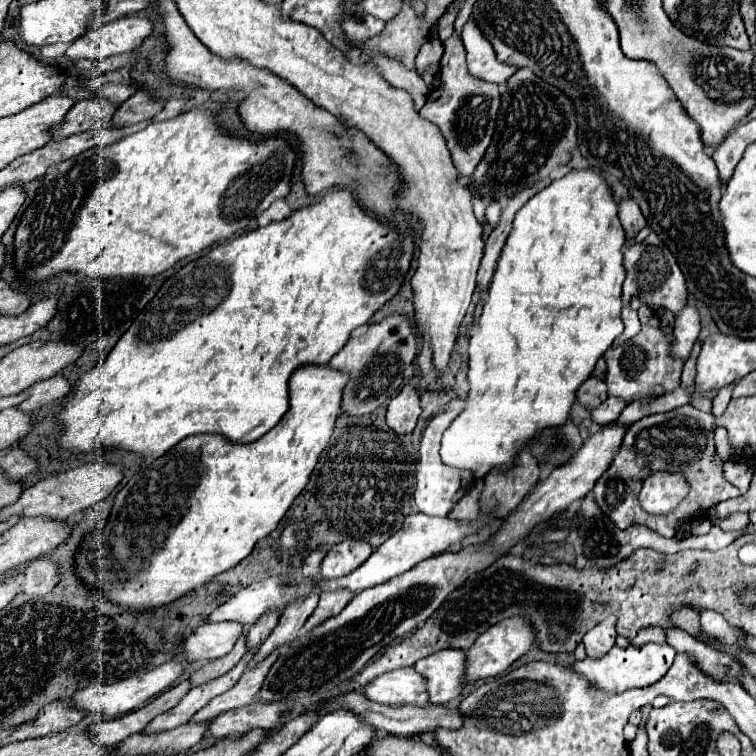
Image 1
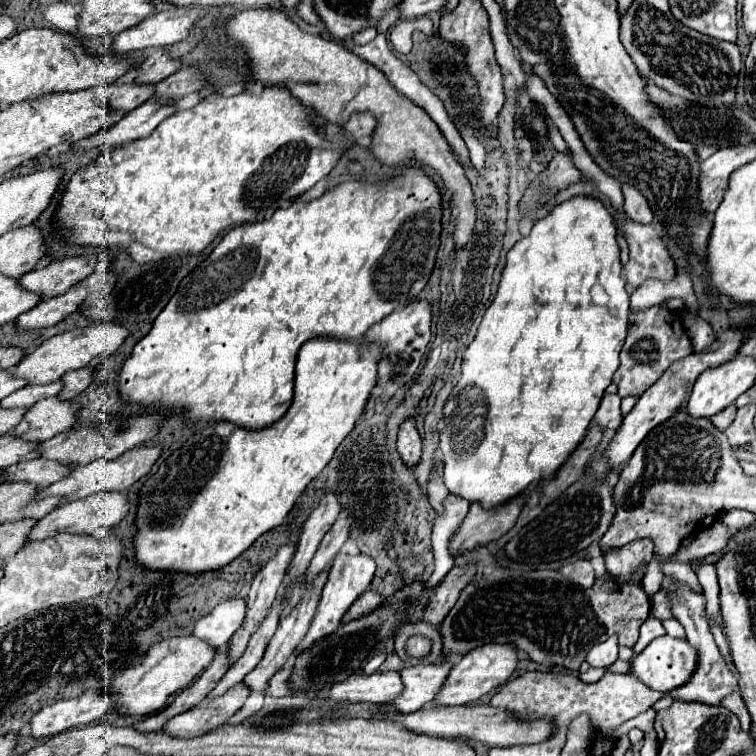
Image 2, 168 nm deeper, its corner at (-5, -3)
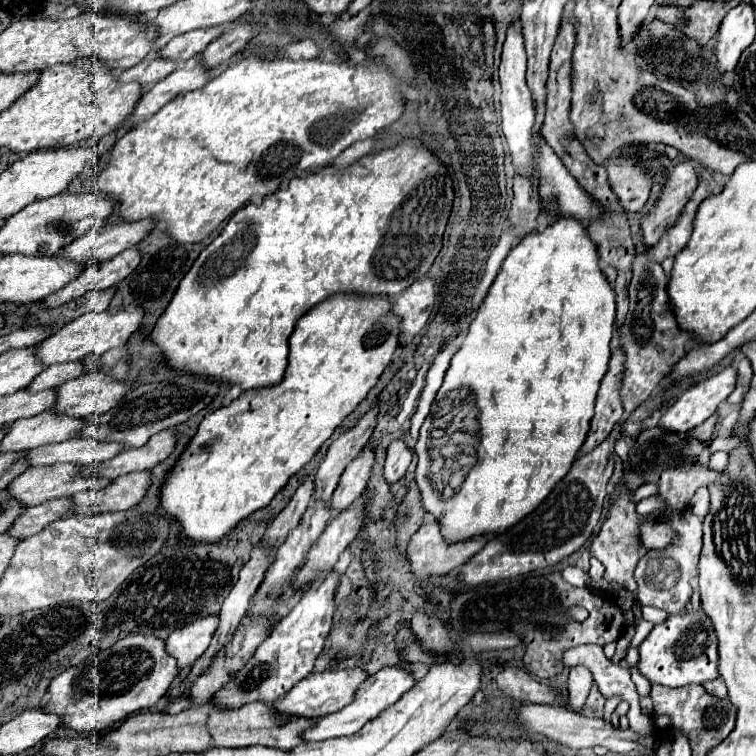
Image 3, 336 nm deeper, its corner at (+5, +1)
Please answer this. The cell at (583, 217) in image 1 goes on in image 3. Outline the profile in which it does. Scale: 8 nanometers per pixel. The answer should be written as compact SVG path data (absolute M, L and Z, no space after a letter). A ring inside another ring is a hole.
M559 218L551 224L547 224L547 228L543 232L535 230L535 232L527 234L517 246L511 248L495 282L489 288L487 298L479 306L477 316L471 320L463 346L451 358L451 366L445 374L445 380L431 404L431 412L421 426L421 438L415 444L415 450L417 450L417 472L415 474L417 474L417 486L421 490L423 508L441 522L443 536L447 542L457 542L457 540L465 540L465 538L471 538L477 534L507 530L509 526L513 526L513 522L519 522L521 518L525 518L525 514L529 514L529 510L535 510L549 496L549 490L569 472L569 466L573 464L573 460L589 432L589 422L593 418L593 406L595 406L599 382L607 370L607 362L611 356L609 342L613 336L613 322L615 322L613 286L607 280L607 276L603 274L603 270L599 268L597 244L591 240L591 236L587 234L587 228L579 220ZM459 472L463 472L461 476L465 476L465 478L463 478L463 482L455 484L453 476Z

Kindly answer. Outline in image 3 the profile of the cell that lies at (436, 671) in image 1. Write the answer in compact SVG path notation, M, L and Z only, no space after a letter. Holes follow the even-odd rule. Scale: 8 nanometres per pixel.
M385 666L381 668L377 674L373 674L371 678L365 680L365 686L361 686L361 694L357 694L357 698L345 706L339 712L321 716L317 720L317 724L313 728L309 728L303 738L307 742L319 742L319 740L327 740L327 738L335 738L335 736L349 736L355 734L357 730L361 730L369 720L377 718L377 714L381 714L385 708L393 706L403 694L407 694L411 688L415 686L415 678L411 672L399 668L399 666Z

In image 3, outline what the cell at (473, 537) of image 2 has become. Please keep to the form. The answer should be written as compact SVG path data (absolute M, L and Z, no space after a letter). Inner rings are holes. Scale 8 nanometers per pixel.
M427 520L411 538L409 546L407 546L407 556L411 560L411 570L415 576L423 578L423 576L443 576L449 574L451 570L457 570L461 564L465 564L473 554L477 554L485 542L489 540L489 536L473 536L469 540L463 542L447 542L441 534L441 524L437 520Z

